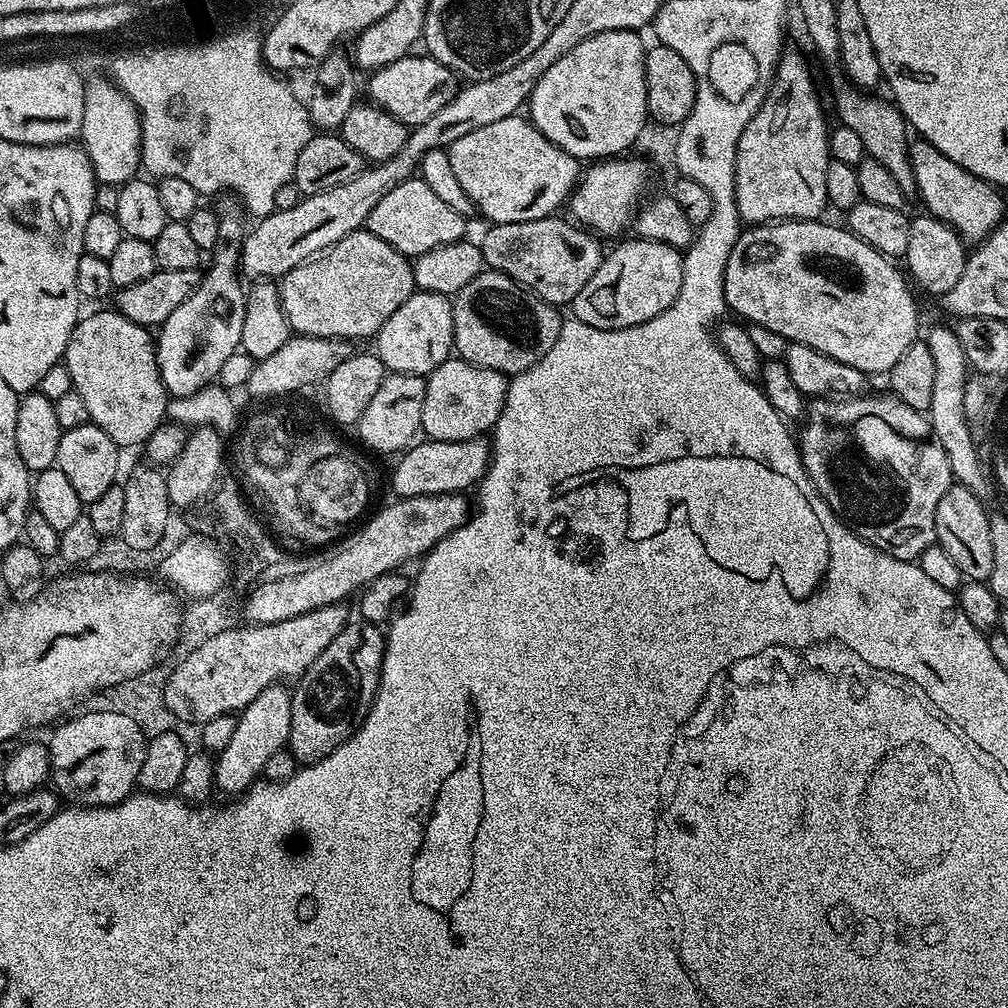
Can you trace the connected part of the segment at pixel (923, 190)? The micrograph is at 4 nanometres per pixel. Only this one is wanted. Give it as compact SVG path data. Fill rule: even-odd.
M917 139L911 145L912 169L916 183L915 195L924 203L923 211L929 216L946 222L965 242L985 240L1005 219L1004 200L1001 189L995 184L987 184L982 178L962 170L958 162L946 158L942 150L930 142ZM972 240L972 241L971 241Z

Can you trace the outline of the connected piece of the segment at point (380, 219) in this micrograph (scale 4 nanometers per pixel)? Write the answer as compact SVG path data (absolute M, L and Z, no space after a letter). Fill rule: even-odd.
M423 178L403 180L390 194L378 201L378 206L370 210L367 231L373 232L382 242L394 246L403 256L415 258L426 254L426 250L434 250L434 246L442 246L450 242L465 239L464 224L466 218L458 214L458 210L446 206L430 186L426 186Z

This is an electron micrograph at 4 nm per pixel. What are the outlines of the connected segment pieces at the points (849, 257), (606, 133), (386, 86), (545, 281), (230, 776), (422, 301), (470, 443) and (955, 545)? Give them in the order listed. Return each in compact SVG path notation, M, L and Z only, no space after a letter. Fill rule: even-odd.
M782 220L745 227L726 262L724 271L725 305L731 311L733 308L741 316L737 316L741 321L747 322L749 325L757 324L774 334L782 334L791 343L810 346L838 362L846 362L846 366L854 366L859 372L887 374L896 365L898 358L902 358L902 354L906 354L906 350L910 350L910 346L917 343L918 340L918 336L916 336L916 300L912 297L911 290L908 289L909 281L903 271L900 273L892 265L895 263L889 257L883 256L881 252L859 240L847 227L835 228L832 224L824 223L820 220Z
M606 30L586 38L586 42L578 42L570 54L558 58L558 62L538 78L532 95L528 97L526 112L533 126L550 138L554 146L566 150L581 162L599 162L627 153L624 151L635 145L639 131L650 120L644 77L646 44L640 41L640 36L639 31Z
M427 54L400 57L384 68L375 69L368 78L366 92L368 88L369 94L373 96L369 97L406 126L415 126L426 122L426 118L434 118L434 114L438 114L446 102L453 100L458 91L456 73Z
M560 214L530 222L492 224L489 229L479 241L485 265L493 272L506 273L547 304L571 305L578 290L594 278L594 270L606 255L605 249L600 249L601 241L589 229L571 219L563 220Z
M283 683L271 684L254 702L250 702L239 713L234 735L230 742L215 757L216 785L228 795L236 798L248 791L254 781L263 773L266 762L278 754L288 743L290 714L292 713L292 692ZM256 776L256 777L255 777Z
M413 292L390 318L380 327L374 337L375 355L380 357L388 372L401 372L427 377L439 364L453 355L454 314L452 300L433 292Z
M475 436L462 442L442 442L441 440L425 439L424 444L416 442L399 457L396 469L392 472L392 488L397 497L405 496L441 496L442 494L467 493L468 487L479 485L480 479L488 471L488 464L492 461L492 446L484 436Z
M953 483L952 487L942 494L938 510L934 514L936 539L942 550L953 559L955 566L964 578L987 581L994 566L994 546L990 542L989 509L984 509L985 501L976 496L966 486Z

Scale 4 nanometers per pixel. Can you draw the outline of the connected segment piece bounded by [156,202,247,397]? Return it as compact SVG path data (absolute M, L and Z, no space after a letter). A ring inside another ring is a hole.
M224 202L216 206L218 242L211 249L210 266L203 271L199 286L190 297L160 326L160 336L158 332L156 338L156 361L164 387L173 397L189 396L207 387L219 377L223 363L232 360L234 352L240 348L247 293L240 282L239 271L246 227L243 213L238 212Z

